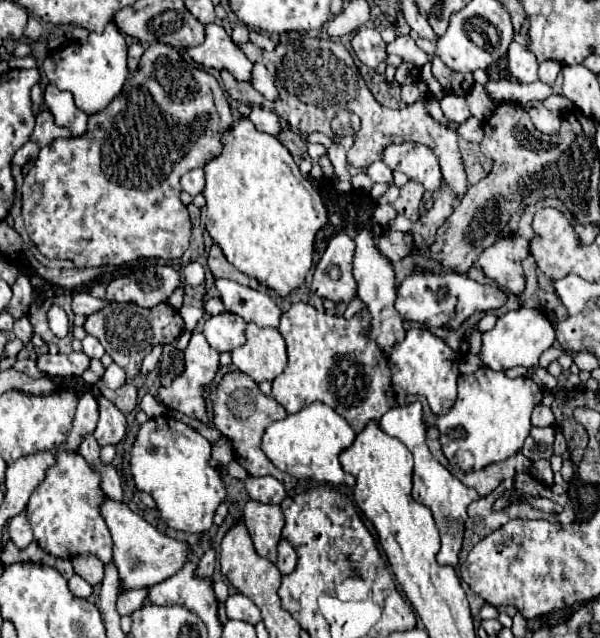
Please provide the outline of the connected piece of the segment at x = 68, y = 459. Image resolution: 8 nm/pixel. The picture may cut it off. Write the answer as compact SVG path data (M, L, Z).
M79 453L59 455L57 463L47 471L45 481L33 491L25 509L39 547L63 559L75 555L97 555L103 563L109 563L113 541L99 513L101 499L103 491L99 487L99 477L85 459Z

